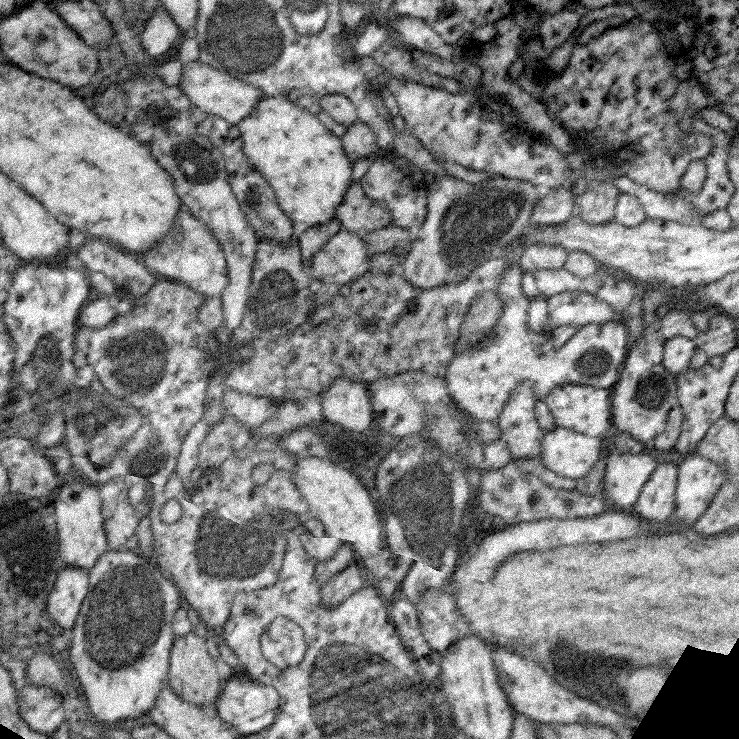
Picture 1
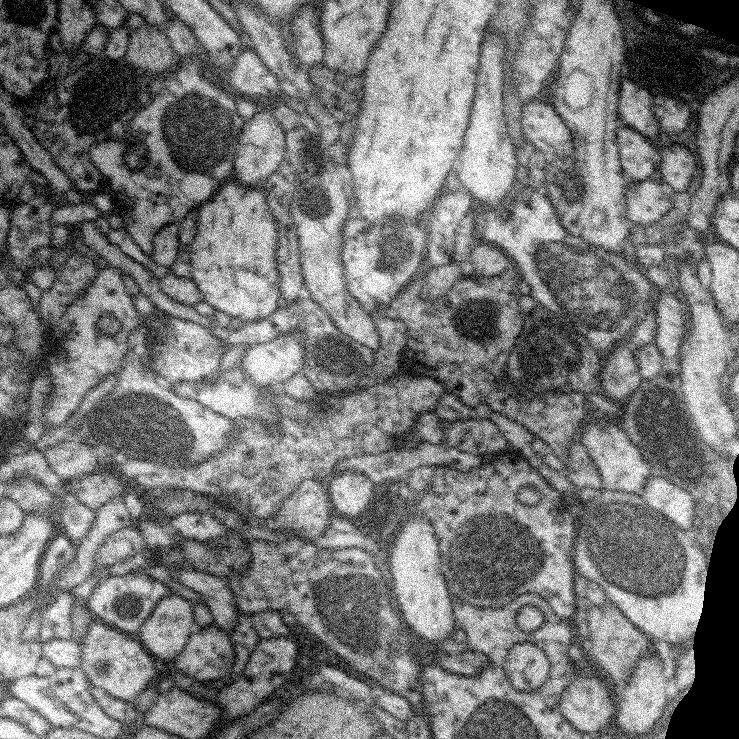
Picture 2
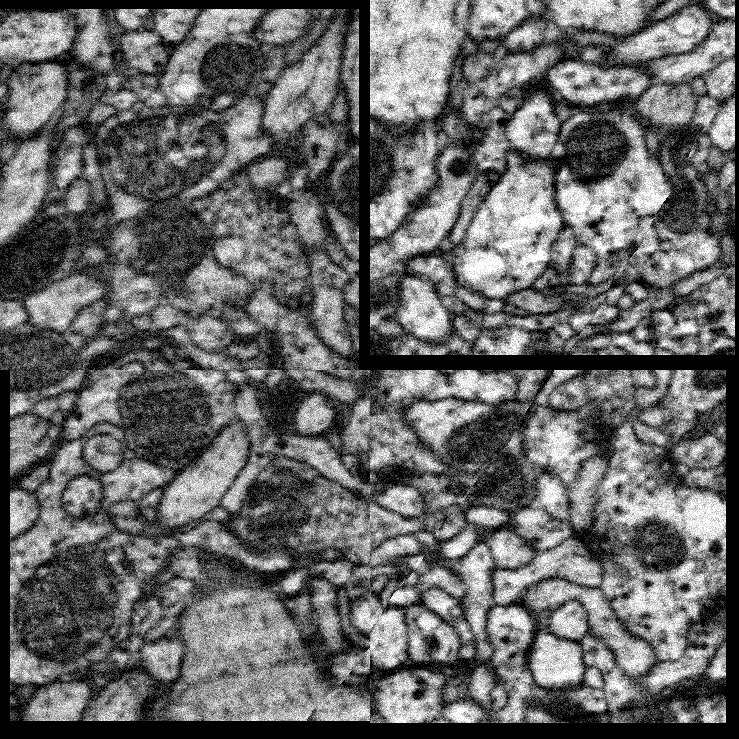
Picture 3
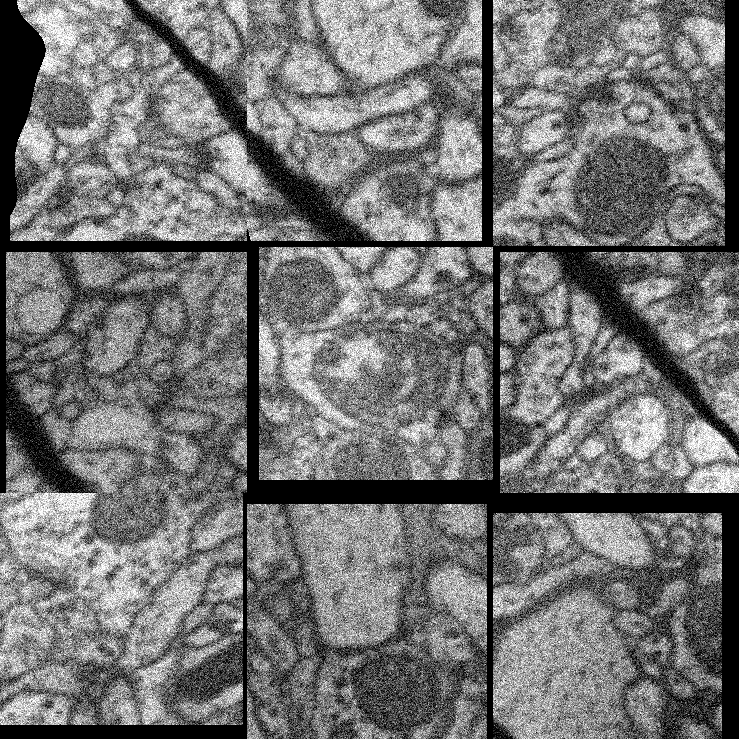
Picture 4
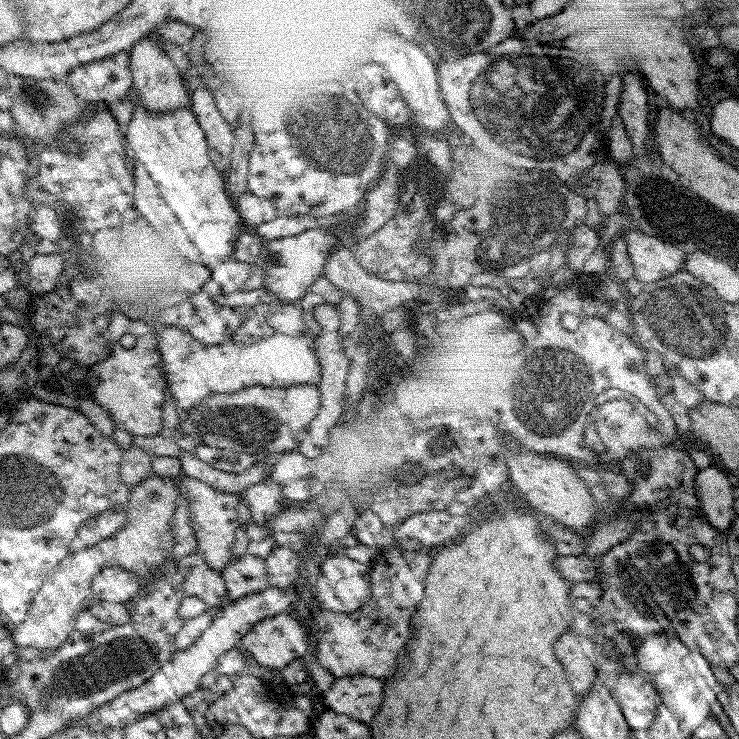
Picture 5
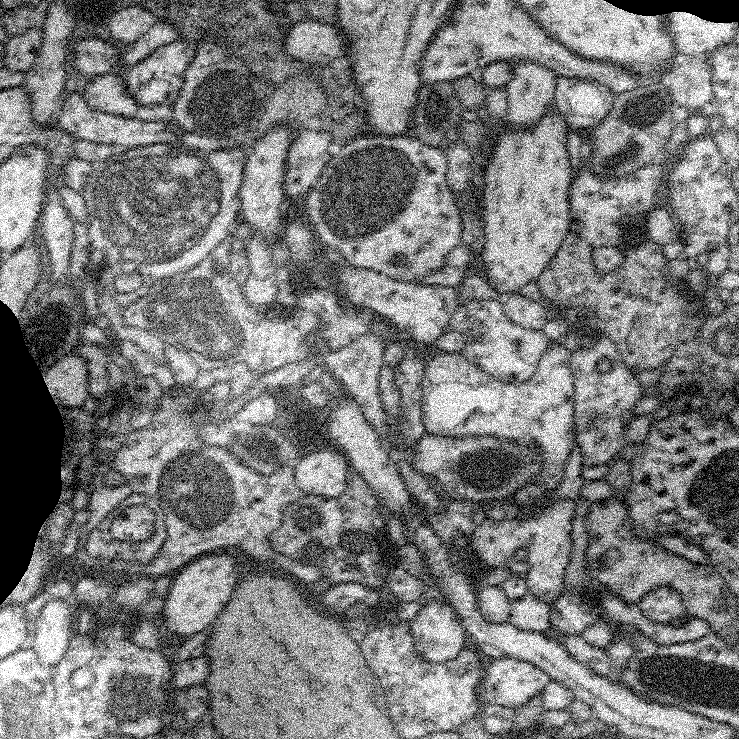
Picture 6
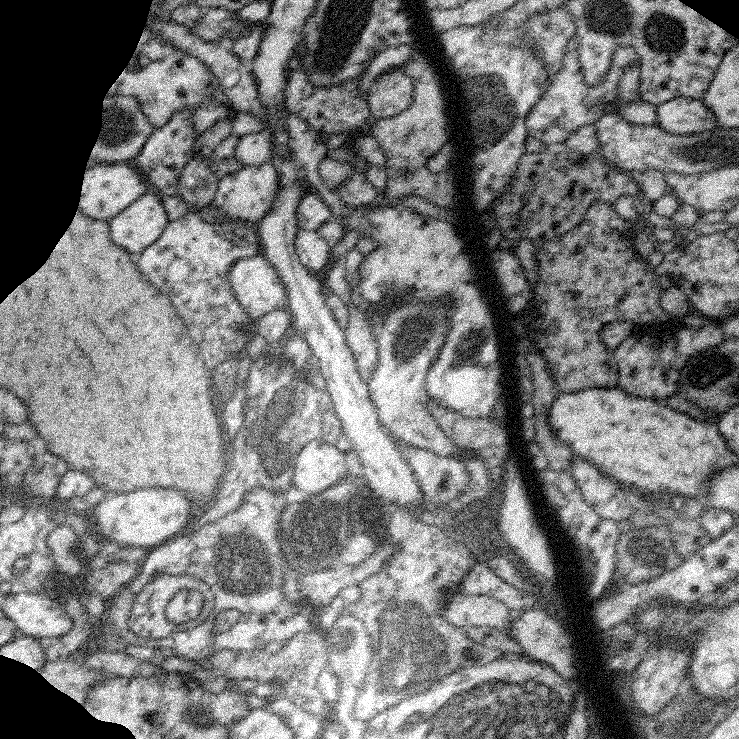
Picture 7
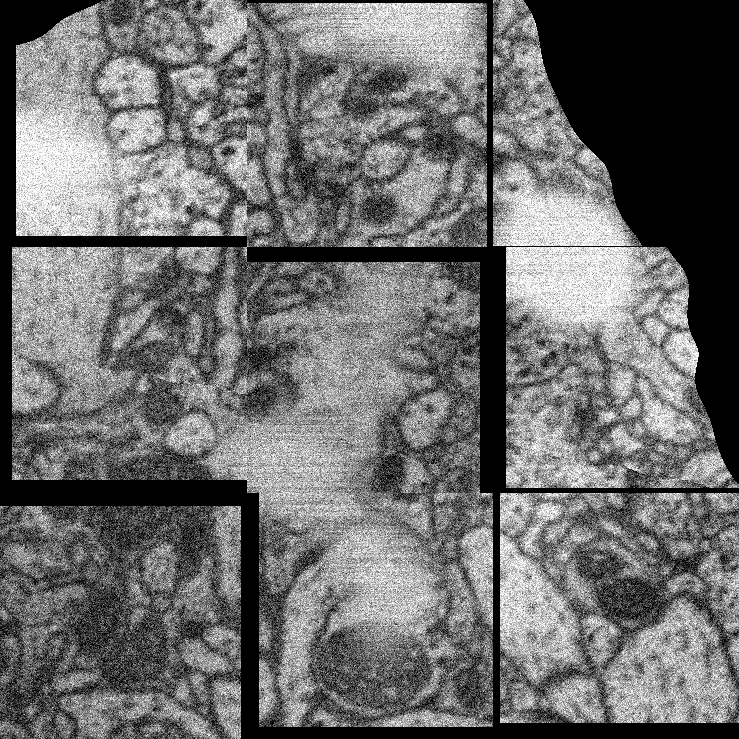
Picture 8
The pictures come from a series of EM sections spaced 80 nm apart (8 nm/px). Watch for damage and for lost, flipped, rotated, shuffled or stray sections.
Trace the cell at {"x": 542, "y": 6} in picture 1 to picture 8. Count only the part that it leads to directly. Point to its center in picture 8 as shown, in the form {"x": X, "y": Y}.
{"x": 693, "y": 355}

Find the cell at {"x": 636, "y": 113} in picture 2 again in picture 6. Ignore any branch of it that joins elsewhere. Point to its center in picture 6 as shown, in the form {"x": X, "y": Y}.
{"x": 161, "y": 33}

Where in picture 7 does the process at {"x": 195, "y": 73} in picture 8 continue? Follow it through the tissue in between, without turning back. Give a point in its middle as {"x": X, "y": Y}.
{"x": 166, "y": 152}

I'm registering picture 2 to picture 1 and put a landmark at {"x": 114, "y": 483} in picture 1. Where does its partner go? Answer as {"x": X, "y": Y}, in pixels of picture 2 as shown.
{"x": 554, "y": 435}

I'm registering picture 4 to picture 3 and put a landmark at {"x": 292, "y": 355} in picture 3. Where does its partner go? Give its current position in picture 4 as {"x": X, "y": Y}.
{"x": 238, "y": 359}

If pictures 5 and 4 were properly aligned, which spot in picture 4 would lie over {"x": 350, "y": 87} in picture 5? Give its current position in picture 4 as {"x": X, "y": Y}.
{"x": 422, "y": 638}

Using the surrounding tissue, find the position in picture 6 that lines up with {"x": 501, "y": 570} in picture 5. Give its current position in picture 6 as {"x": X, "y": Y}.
{"x": 279, "y": 654}

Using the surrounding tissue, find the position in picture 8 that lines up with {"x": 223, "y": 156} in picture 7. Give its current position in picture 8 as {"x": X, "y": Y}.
{"x": 246, "y": 116}

